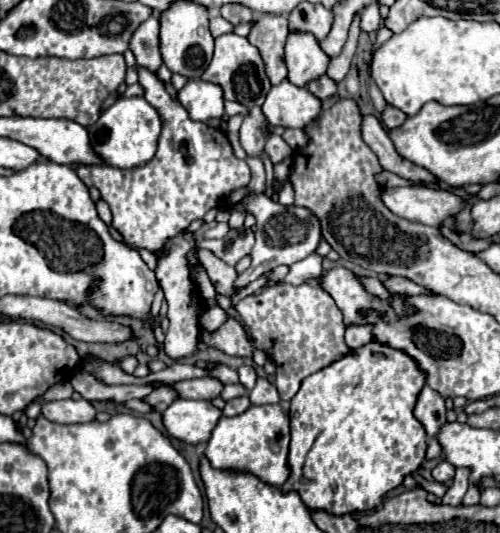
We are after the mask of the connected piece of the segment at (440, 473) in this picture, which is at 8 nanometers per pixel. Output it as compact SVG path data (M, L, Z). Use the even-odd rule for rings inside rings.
M440 462L440 464L432 470L432 476L434 476L436 482L448 482L448 480L454 478L454 470L456 470L456 468L454 468L452 464Z

